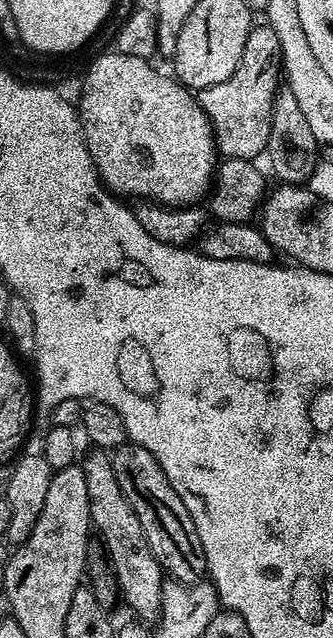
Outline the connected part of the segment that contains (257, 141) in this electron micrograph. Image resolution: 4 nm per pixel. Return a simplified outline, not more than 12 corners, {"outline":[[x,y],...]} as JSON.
{"outline":[[254,26],[235,73],[199,93],[224,158],[268,148],[275,29]]}

